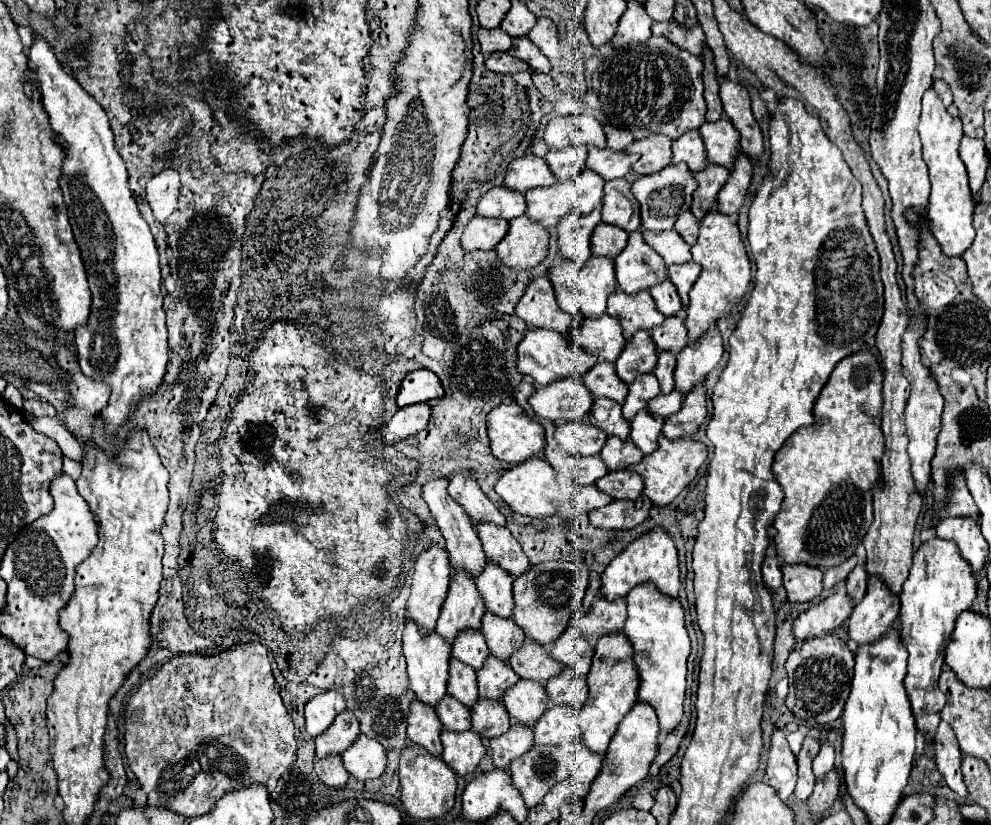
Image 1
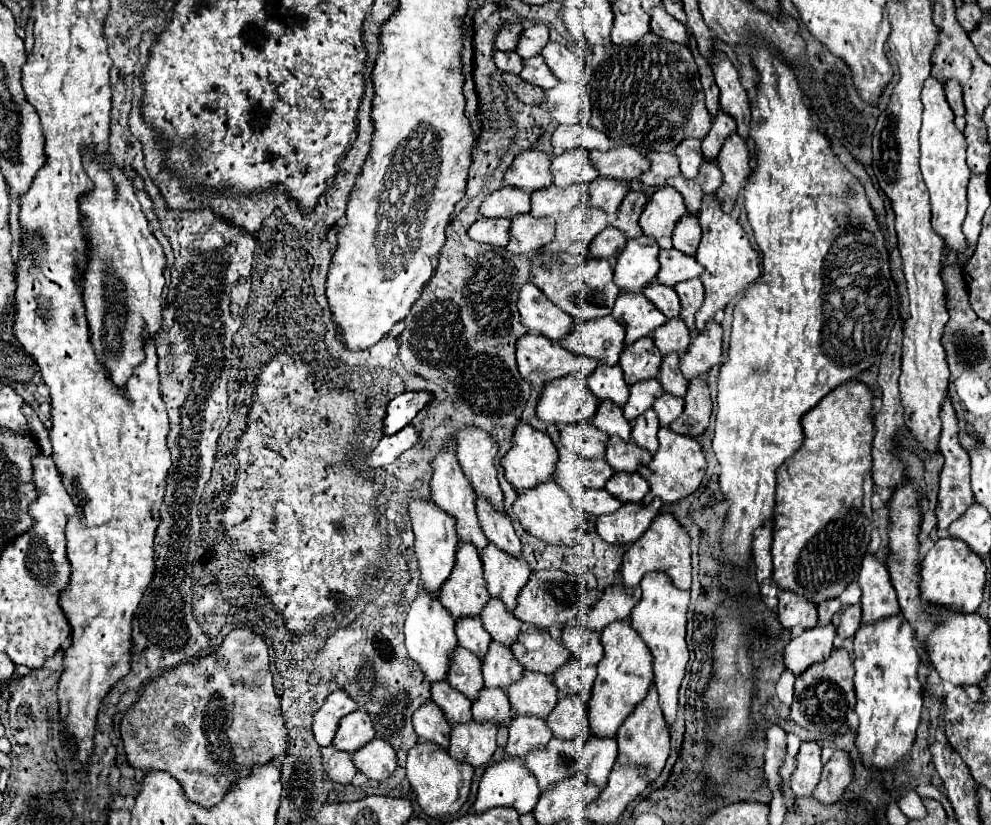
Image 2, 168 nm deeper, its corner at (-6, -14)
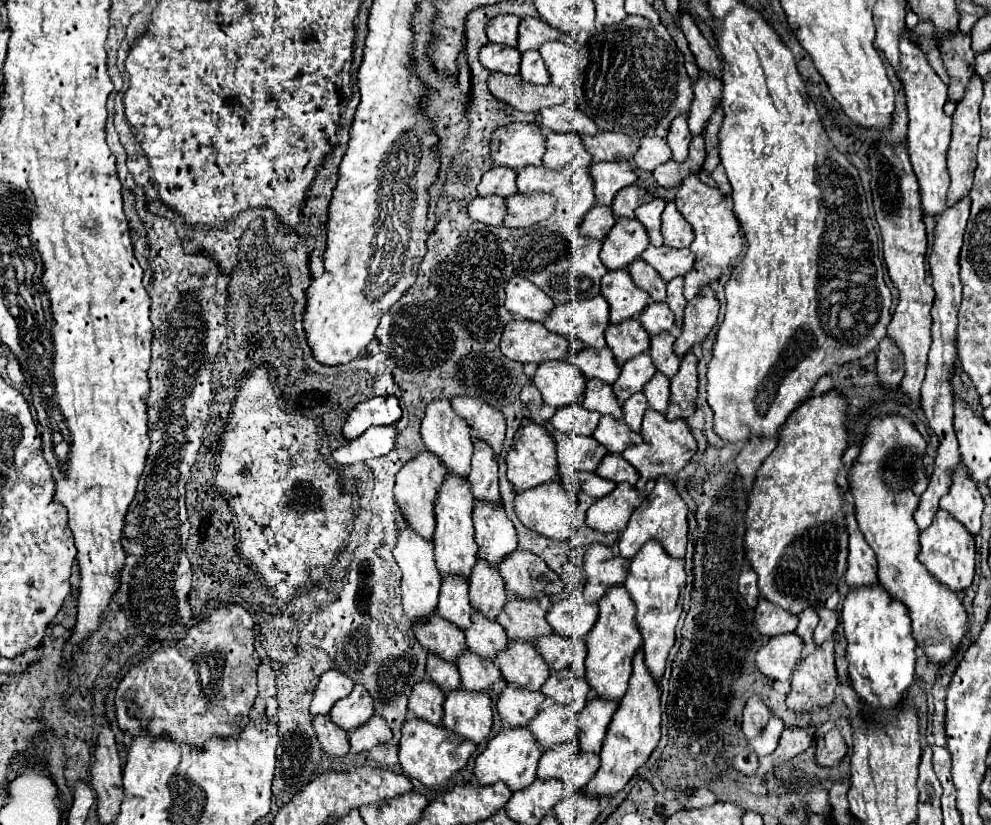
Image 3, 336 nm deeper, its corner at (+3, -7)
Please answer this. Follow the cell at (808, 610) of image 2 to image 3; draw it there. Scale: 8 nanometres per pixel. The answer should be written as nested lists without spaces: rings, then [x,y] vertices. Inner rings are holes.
[[[758,599],[758,605],[754,609],[754,627],[764,637],[774,637],[782,633],[792,633],[798,625],[798,617],[784,611],[782,607],[776,607],[768,603],[766,599]]]

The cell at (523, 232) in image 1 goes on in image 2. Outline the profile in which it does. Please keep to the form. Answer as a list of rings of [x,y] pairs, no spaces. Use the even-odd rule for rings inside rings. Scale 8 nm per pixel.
[[[531,214],[511,220],[511,240],[507,250],[513,254],[533,254],[555,238],[555,222],[551,218],[533,218]]]

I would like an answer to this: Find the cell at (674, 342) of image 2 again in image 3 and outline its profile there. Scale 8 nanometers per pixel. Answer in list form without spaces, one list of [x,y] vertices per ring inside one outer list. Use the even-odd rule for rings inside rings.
[[[650,301],[648,309],[644,309],[640,313],[640,323],[646,327],[646,331],[650,335],[662,333],[662,331],[672,331],[674,329],[674,315],[668,307],[668,303],[656,303]]]

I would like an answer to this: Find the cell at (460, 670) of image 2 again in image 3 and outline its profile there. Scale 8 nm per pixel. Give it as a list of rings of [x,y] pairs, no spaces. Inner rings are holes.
[[[432,615],[432,623],[420,623],[420,627],[412,627],[412,631],[426,651],[436,653],[446,661],[456,663],[466,649],[464,631],[452,627],[452,623],[440,619],[440,615]]]

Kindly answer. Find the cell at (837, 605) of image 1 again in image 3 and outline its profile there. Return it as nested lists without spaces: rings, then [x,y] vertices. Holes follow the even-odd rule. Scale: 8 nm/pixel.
[[[796,633],[776,635],[756,653],[756,667],[772,681],[784,681],[792,675],[794,663],[802,653],[802,641]]]

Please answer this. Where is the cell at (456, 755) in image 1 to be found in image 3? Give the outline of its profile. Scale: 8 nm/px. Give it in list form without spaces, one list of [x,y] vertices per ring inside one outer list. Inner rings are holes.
[[[450,691],[444,703],[442,723],[448,731],[480,743],[488,737],[492,727],[492,701],[484,691]]]

